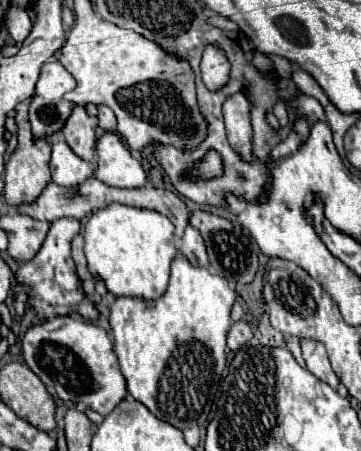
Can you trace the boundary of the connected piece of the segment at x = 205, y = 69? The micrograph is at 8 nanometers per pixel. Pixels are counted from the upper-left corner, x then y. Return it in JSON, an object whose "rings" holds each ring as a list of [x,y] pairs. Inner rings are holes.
{"rings":[[[211,46],[205,48],[201,60],[201,78],[211,90],[221,88],[221,60],[227,58],[223,56],[223,52],[219,52],[219,48],[211,48]]]}

